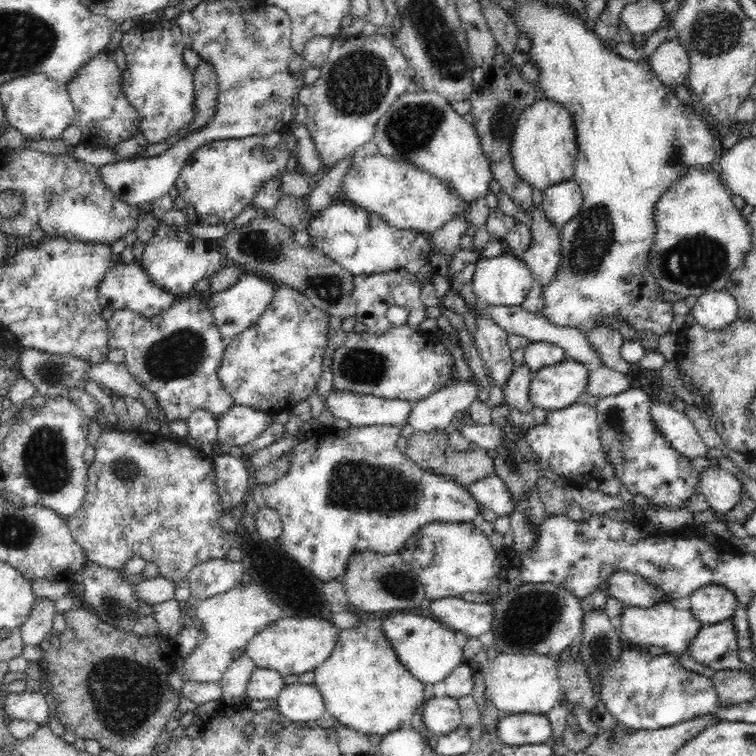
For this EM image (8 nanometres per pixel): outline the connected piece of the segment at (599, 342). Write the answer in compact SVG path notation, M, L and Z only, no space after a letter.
M599 326L588 332L588 339L592 343L592 350L596 352L602 366L624 375L630 372L630 363L622 355L620 348L624 344L622 333L609 326Z

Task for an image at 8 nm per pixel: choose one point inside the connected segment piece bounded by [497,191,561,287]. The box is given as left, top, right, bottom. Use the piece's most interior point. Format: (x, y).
(542, 258)

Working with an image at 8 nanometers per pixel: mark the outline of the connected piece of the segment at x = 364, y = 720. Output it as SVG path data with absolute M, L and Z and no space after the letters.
M364 624L340 630L332 655L316 668L313 684L321 692L328 717L337 720L340 725L367 735L386 736L396 730L410 729L410 720L425 701L425 684L400 663L400 658L396 655L390 639L383 633L383 629L369 628Z

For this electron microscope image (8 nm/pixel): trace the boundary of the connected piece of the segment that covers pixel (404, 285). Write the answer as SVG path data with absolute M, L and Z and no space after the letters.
M406 269L393 270L390 273L380 275L356 275L353 277L352 296L356 299L356 319L362 323L366 331L372 334L380 334L386 330L392 330L393 325L387 320L386 312L392 306L403 306L410 312L406 325L412 330L422 332L420 325L428 319L426 305L420 299L420 281L413 278L412 273Z

